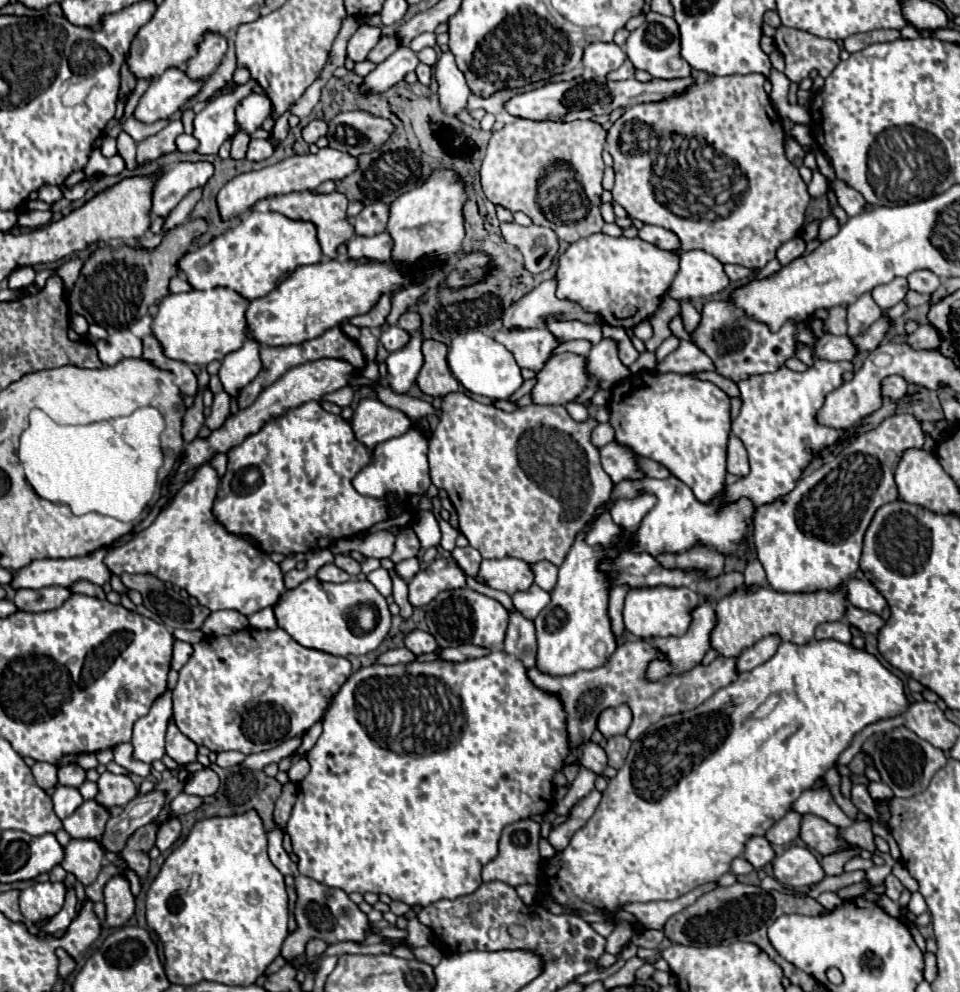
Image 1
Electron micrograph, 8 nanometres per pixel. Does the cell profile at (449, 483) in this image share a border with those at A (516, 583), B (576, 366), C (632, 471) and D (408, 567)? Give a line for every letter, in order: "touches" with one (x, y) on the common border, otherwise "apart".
A: touches (508, 556)
B: touches (548, 404)
C: touches (603, 468)
D: apart

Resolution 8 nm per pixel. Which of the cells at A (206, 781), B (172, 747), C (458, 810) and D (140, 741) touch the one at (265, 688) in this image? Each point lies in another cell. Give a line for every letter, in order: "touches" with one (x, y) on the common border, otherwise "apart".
A: apart
B: touches (184, 734)
C: touches (336, 693)
D: touches (172, 706)

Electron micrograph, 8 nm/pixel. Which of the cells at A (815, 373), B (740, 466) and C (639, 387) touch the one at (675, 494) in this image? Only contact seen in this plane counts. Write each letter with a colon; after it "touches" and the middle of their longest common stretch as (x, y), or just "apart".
A: touches (736, 501)
B: apart
C: touches (693, 492)

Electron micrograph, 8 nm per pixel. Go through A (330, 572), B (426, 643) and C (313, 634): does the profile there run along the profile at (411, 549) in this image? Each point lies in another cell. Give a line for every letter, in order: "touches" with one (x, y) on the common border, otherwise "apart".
A: apart
B: apart
C: apart

